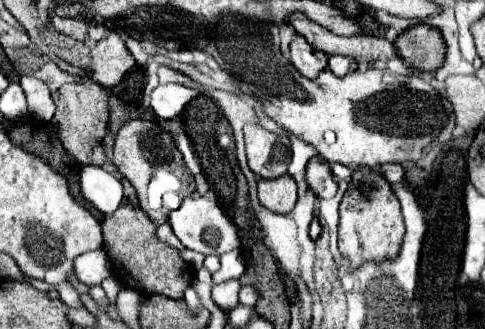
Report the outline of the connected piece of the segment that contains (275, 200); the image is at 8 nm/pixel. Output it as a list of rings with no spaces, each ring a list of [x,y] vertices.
[[[285,174],[273,180],[259,180],[259,202],[279,214],[289,214],[297,202],[297,182]]]

